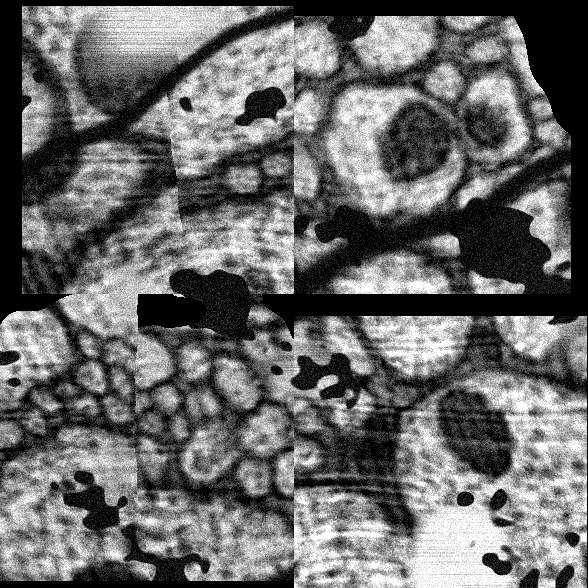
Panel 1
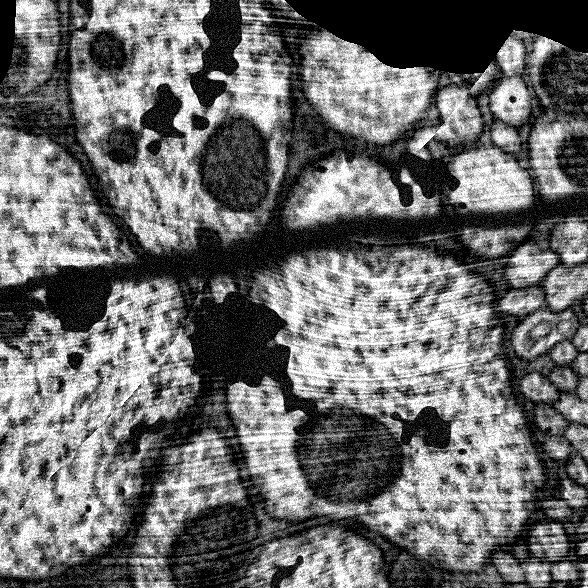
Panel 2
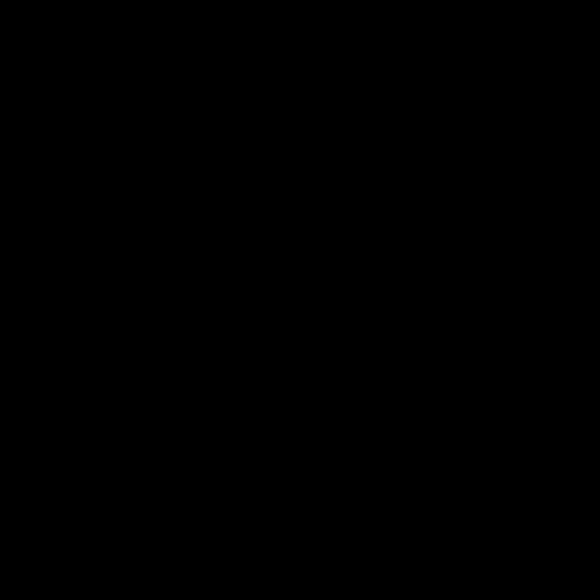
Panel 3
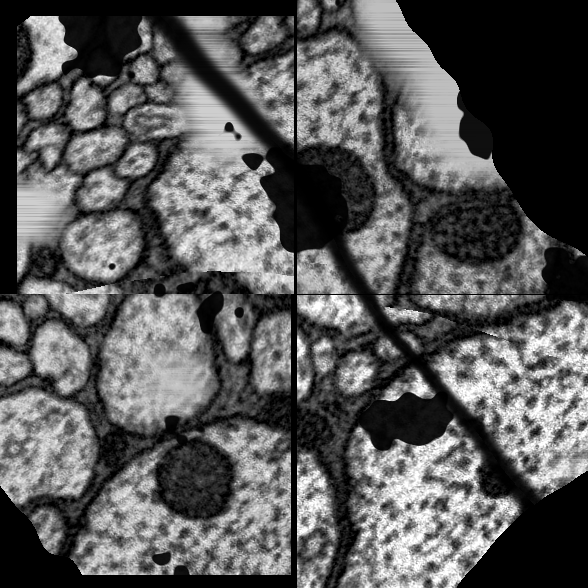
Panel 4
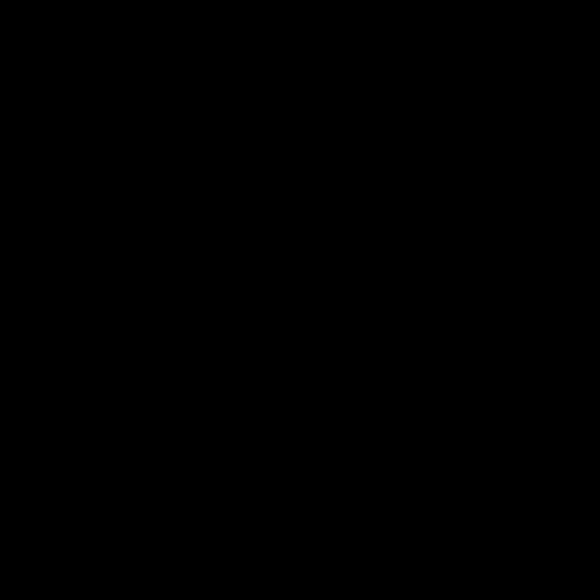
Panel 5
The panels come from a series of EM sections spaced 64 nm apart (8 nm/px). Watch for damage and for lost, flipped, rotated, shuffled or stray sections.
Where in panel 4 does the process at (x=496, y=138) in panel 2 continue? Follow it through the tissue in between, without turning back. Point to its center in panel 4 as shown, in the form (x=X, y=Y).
(x=36, y=305)

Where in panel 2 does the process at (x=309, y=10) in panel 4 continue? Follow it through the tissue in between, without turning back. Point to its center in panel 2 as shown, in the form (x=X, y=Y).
(x=509, y=567)

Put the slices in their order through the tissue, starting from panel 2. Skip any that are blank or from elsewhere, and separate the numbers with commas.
2, 1, 4

